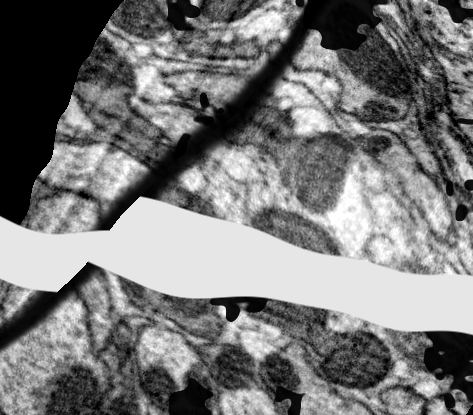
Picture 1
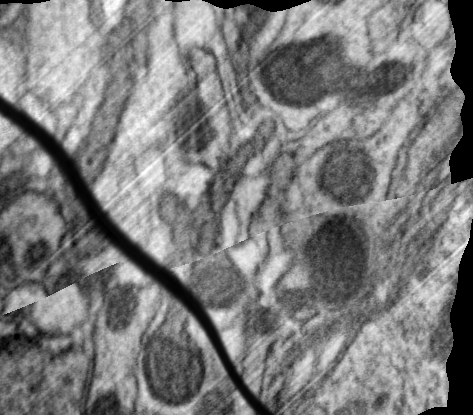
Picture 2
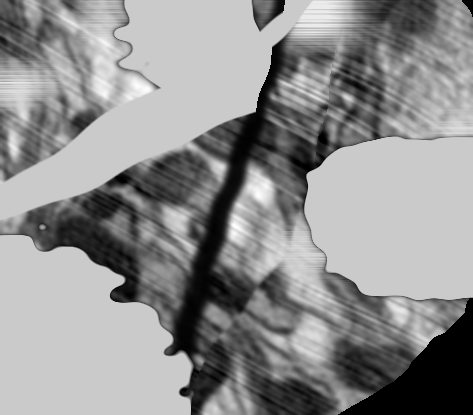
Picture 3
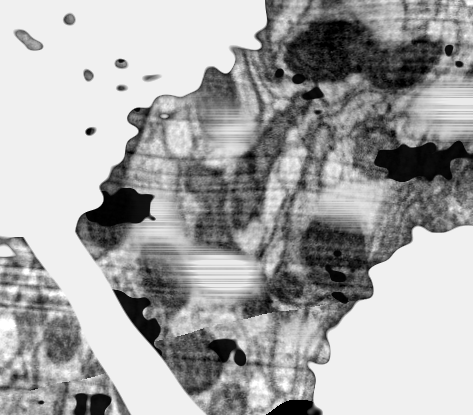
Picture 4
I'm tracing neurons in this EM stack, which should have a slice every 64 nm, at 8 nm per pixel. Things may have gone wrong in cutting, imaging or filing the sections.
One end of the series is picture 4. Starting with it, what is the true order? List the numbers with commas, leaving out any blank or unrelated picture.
4, 2, 3, 1

